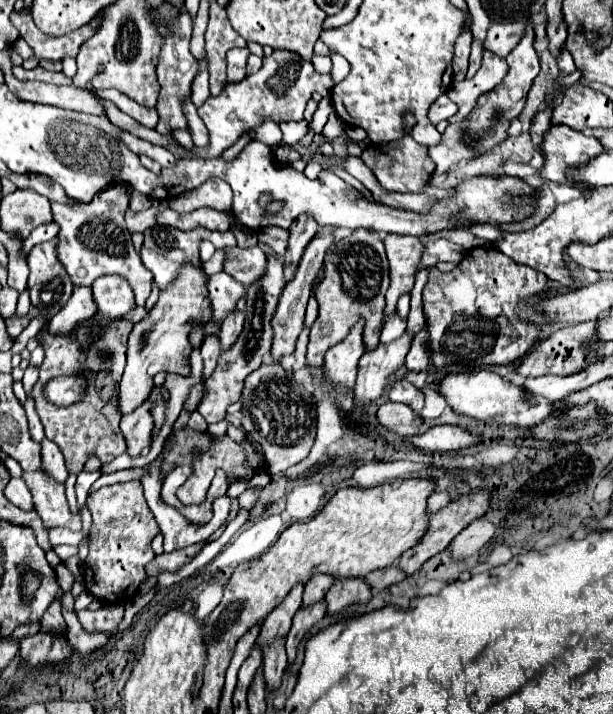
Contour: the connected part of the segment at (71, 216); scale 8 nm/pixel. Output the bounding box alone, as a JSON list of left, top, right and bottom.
[50,185,152,305]

